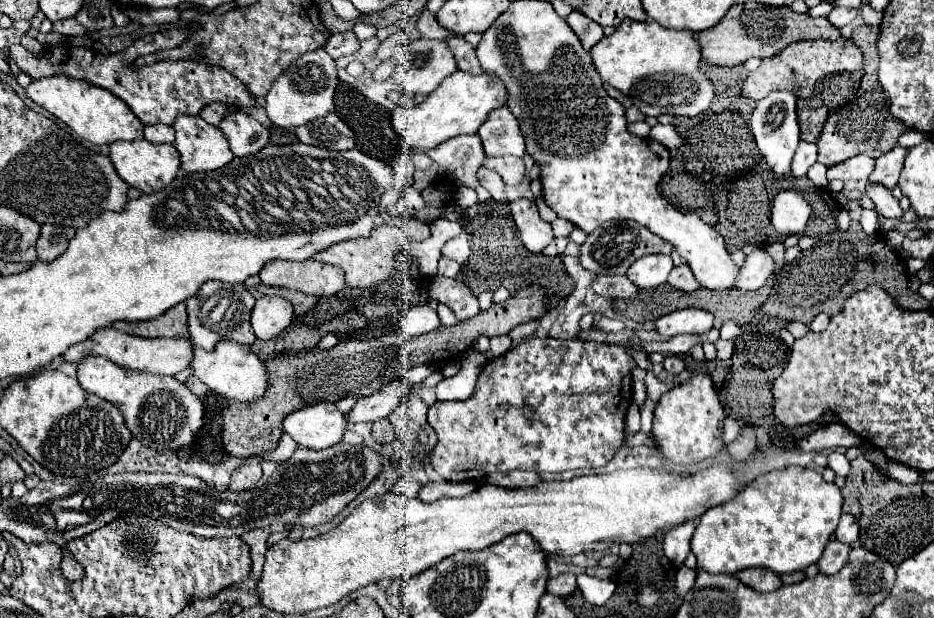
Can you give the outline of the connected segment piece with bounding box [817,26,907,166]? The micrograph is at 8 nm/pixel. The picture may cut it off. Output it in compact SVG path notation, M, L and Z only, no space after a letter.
M861 26L853 32L853 42L861 48L863 56L865 56L865 68L863 68L863 78L859 82L859 90L855 96L851 96L851 100L839 108L835 114L831 114L821 130L819 136L819 162L825 166L835 166L851 156L857 154L867 154L873 158L879 158L881 154L889 152L891 148L895 148L897 138L907 130L907 126L893 118L893 114L889 112L889 100L883 94L883 88L877 80L877 64L879 64L879 52L877 52L877 36L879 36L879 26Z

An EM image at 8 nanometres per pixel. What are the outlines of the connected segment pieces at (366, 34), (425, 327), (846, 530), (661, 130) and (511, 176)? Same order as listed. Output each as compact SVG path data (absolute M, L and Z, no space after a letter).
M357 22L357 24L353 26L353 32L357 34L357 38L359 38L359 40L367 40L367 38L373 38L373 36L375 36L377 28L375 28L375 26L371 26L371 24Z
M421 304L421 306L407 308L401 314L399 326L401 326L401 332L407 336L421 336L437 330L441 326L441 320L433 308L429 308L427 304Z
M843 514L841 522L837 526L835 538L843 544L855 546L859 542L859 524L857 524L857 520L853 520L853 516L849 516L849 514Z
M657 124L651 128L651 134L649 134L653 140L661 142L663 146L667 148L679 148L683 144L683 138L679 136L677 128L675 126L663 126L663 124Z
M485 156L483 166L489 168L489 170L499 172L503 182L511 184L511 186L517 186L523 180L523 174L525 174L523 160L515 158L515 156L495 156L495 158Z

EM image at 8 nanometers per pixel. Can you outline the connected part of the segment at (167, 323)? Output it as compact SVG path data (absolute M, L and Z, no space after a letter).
M185 302L173 306L163 316L157 316L149 322L117 322L113 328L141 338L189 338Z

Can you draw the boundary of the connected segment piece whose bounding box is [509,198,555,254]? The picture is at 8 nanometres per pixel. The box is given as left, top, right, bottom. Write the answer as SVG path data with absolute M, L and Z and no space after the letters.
M519 198L515 202L509 202L509 212L511 212L513 222L517 224L523 246L529 252L539 254L555 238L551 224L541 220L537 206L531 200Z

